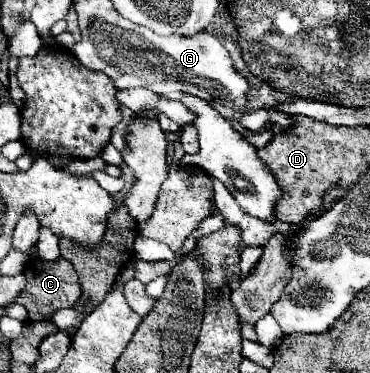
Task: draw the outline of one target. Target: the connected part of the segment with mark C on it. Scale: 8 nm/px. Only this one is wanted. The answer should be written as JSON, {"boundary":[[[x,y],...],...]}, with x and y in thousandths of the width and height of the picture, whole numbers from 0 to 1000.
{"boundary":[[[168,689],[151,694],[151,700],[114,700],[114,694],[76,700],[65,737],[70,737],[76,759],[54,780],[43,807],[76,828],[76,855],[81,861],[114,861],[114,855],[135,850],[146,834],[200,818],[222,791],[222,769],[211,764],[211,743],[195,721],[195,705],[184,705]]]}

